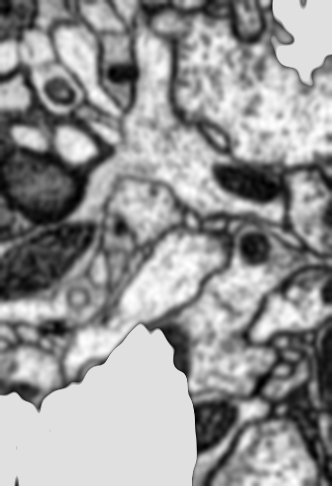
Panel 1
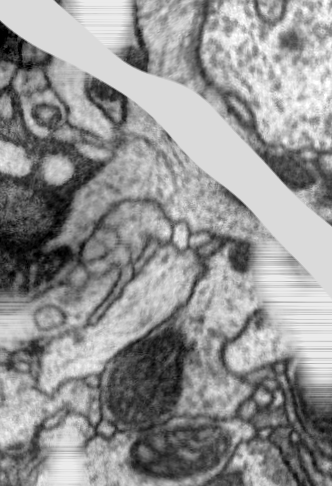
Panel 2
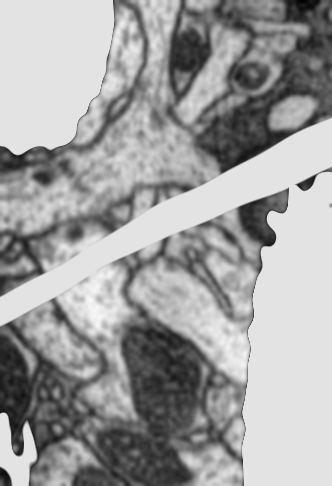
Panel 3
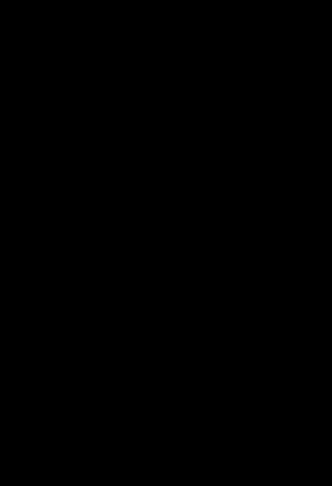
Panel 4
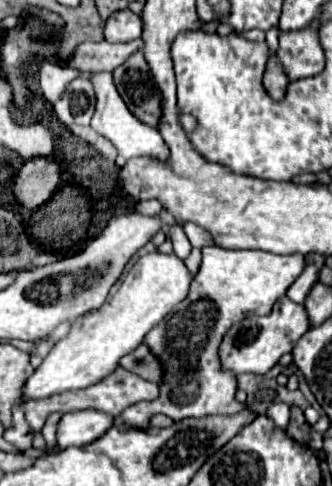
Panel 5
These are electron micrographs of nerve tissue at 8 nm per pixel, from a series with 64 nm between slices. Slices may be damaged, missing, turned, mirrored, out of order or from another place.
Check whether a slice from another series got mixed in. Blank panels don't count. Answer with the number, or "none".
none

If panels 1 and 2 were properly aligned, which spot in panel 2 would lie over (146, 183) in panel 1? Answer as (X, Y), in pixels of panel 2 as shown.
(134, 198)

